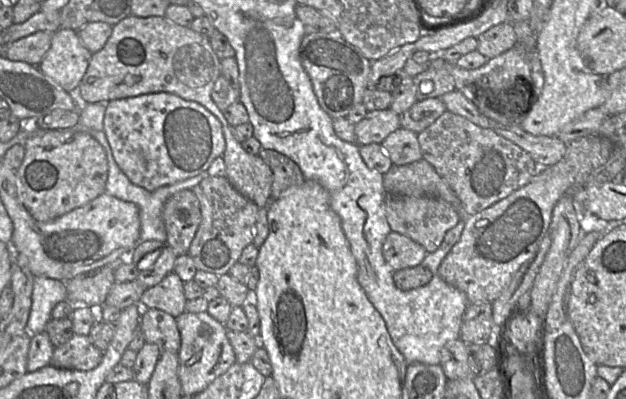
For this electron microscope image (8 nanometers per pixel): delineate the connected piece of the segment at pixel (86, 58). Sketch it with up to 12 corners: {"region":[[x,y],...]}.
{"region":[[60,28],[40,71],[75,93],[92,53],[78,32]]}

